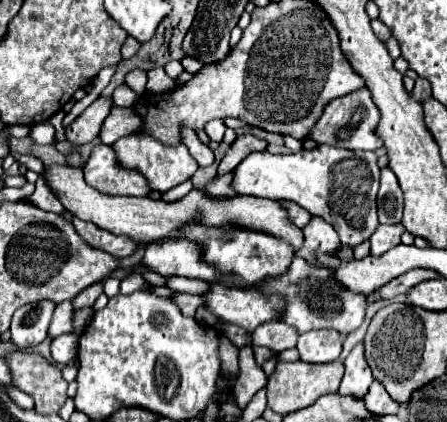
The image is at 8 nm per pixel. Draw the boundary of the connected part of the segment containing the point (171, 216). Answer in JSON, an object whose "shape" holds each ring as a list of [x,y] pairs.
{"shape":[[[53,166],[47,168],[47,182],[49,188],[55,192],[55,196],[61,200],[61,204],[71,210],[77,218],[97,224],[103,230],[109,230],[113,234],[123,234],[133,238],[135,242],[153,242],[167,236],[173,236],[179,232],[179,228],[197,222],[201,226],[237,226],[247,230],[261,230],[269,236],[275,236],[279,240],[289,242],[295,250],[303,246],[303,230],[297,228],[287,212],[281,208],[279,202],[267,200],[267,198],[255,198],[255,196],[233,196],[233,198],[213,198],[209,194],[203,194],[203,190],[193,188],[185,198],[177,202],[165,202],[165,200],[151,200],[151,198],[129,198],[129,196],[107,196],[99,190],[91,188],[83,180],[81,168],[71,166]]]}

